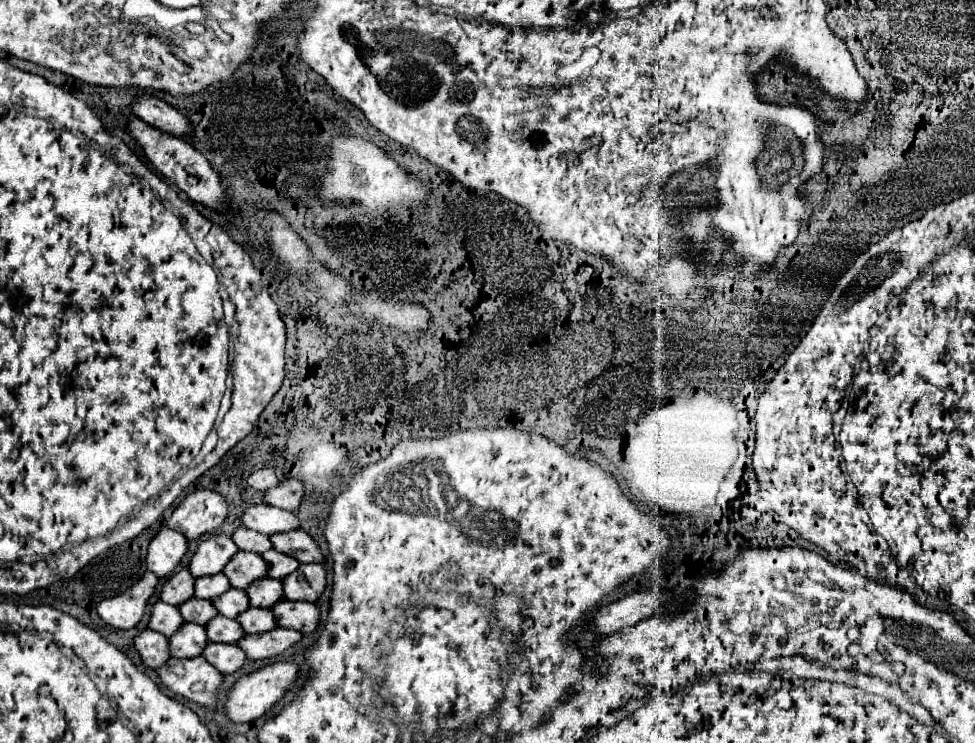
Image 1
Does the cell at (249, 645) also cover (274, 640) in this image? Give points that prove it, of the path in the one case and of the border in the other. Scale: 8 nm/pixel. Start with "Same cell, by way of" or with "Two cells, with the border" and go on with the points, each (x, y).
Same cell, by way of (262, 643)

